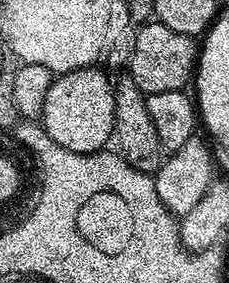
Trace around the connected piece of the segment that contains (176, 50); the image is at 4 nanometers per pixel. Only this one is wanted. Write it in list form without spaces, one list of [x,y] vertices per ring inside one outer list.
[[[151,20],[137,27],[138,35],[133,35],[130,47],[128,76],[142,93],[172,92],[186,90],[195,77],[199,61],[199,47],[194,47],[195,39],[189,34],[172,32],[163,22]]]

